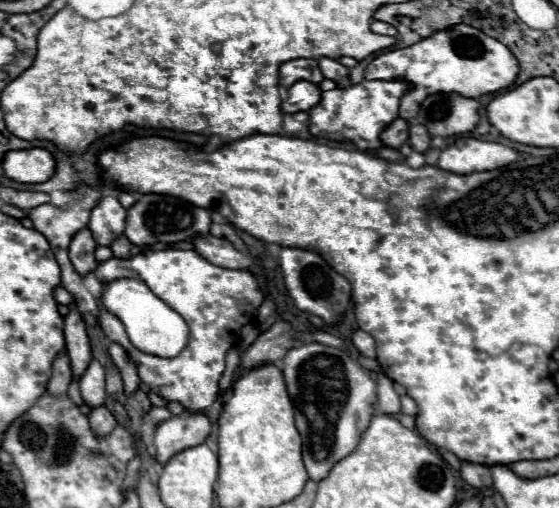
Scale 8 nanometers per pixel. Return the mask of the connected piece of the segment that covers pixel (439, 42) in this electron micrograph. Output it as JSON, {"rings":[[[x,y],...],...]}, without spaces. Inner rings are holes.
{"rings":[[[456,25],[448,31],[438,31],[426,41],[418,41],[404,49],[390,49],[366,67],[366,79],[382,81],[406,81],[412,89],[402,97],[400,117],[412,121],[420,109],[420,103],[430,93],[462,93],[464,97],[482,97],[510,87],[518,77],[518,59],[500,41],[488,37],[480,29],[470,25]]]}

